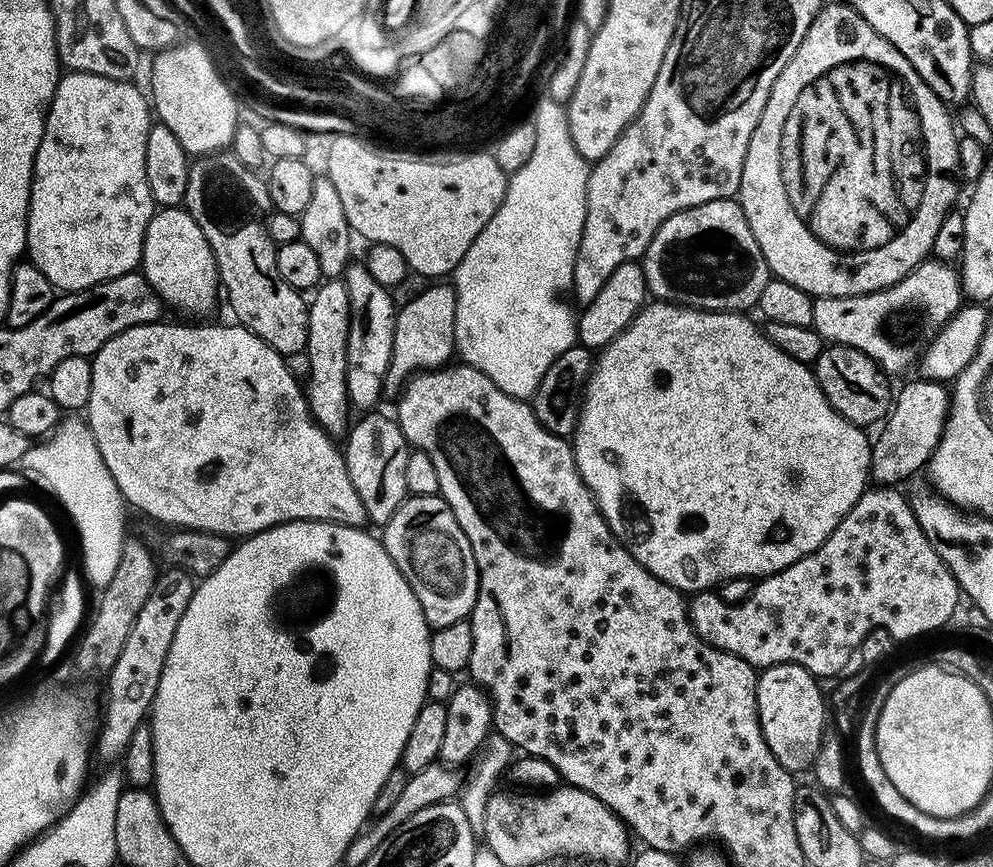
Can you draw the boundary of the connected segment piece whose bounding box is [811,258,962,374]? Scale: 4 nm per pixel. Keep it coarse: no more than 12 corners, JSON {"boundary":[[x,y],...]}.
{"boundary":[[929,258],[894,286],[817,296],[811,327],[885,374],[919,361],[960,311]]}

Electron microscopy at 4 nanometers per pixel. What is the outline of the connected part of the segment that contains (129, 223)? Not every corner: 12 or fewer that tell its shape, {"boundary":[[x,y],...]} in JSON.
{"boundary":[[65,71],[27,259],[61,293],[141,267],[150,100]]}

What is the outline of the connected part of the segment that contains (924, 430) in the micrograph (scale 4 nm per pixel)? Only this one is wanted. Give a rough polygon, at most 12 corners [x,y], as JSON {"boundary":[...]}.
{"boundary":[[915,378],[897,391],[873,441],[882,486],[923,469],[947,420],[950,394]]}

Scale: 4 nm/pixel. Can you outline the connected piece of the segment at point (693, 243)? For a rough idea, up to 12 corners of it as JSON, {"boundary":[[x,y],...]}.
{"boundary":[[735,199],[666,218],[649,293],[747,313],[770,279]]}

